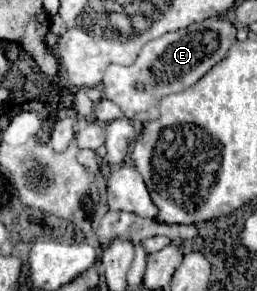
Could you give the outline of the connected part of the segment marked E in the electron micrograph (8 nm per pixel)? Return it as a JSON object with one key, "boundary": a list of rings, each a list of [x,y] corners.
{"boundary":[[[208,18],[200,24],[192,24],[184,30],[164,34],[156,40],[150,40],[136,62],[130,66],[112,64],[104,74],[104,96],[120,106],[124,116],[134,122],[150,122],[158,118],[158,100],[182,92],[196,84],[214,64],[218,64],[232,42],[236,40],[236,26],[222,18]]]}

